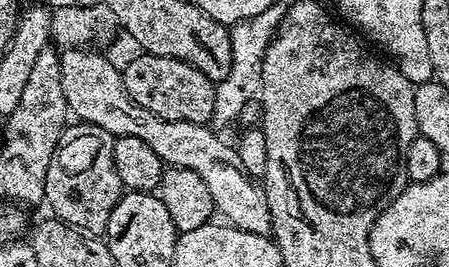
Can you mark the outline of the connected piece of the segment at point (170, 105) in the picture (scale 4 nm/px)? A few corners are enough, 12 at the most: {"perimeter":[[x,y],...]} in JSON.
{"perimeter":[[139,53],[125,93],[165,121],[210,124],[216,84],[180,59]]}

